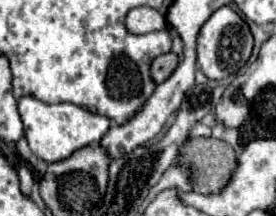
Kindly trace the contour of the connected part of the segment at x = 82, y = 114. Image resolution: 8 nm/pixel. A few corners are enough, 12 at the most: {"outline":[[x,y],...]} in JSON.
{"outline":[[18,100],[30,150],[46,162],[98,144],[110,128],[76,104]]}

